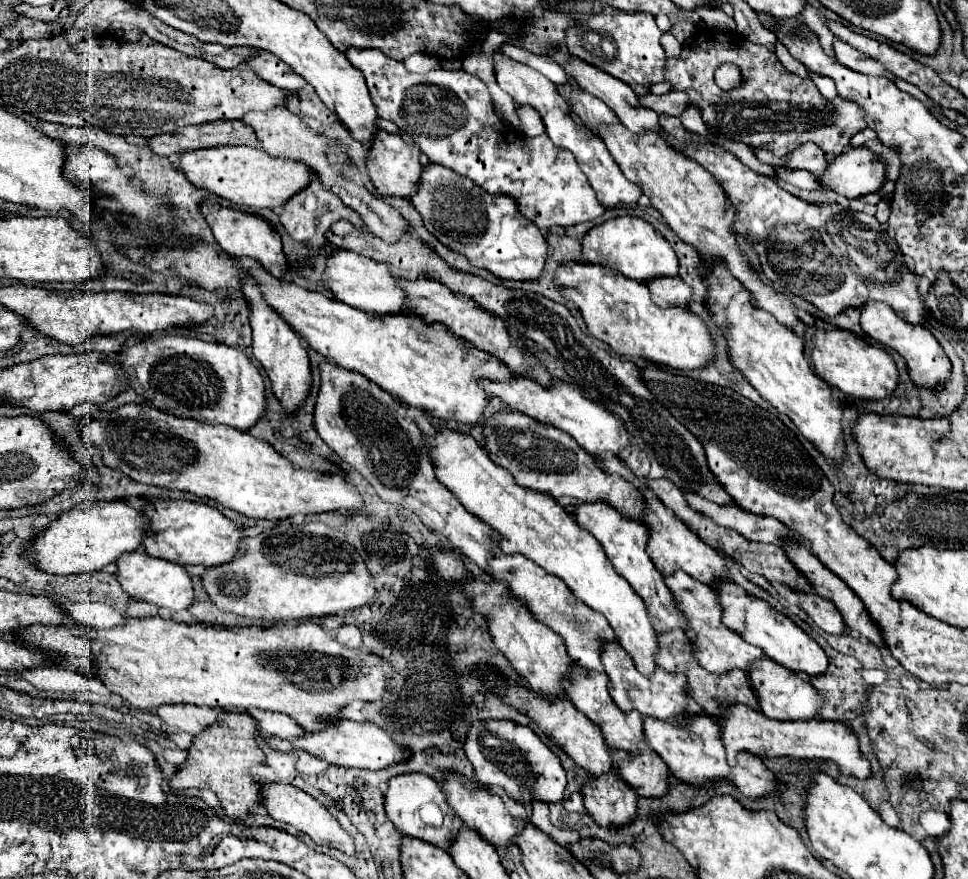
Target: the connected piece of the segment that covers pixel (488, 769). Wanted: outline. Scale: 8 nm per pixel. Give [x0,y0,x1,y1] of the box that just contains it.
[465,721,565,803]

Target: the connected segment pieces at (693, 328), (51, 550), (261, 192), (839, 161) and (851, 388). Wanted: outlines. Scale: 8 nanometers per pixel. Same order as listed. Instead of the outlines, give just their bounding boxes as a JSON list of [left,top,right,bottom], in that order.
[[553,261,715,369],[27,501,147,575],[179,145,317,209],[821,147,887,199],[805,329,897,399]]

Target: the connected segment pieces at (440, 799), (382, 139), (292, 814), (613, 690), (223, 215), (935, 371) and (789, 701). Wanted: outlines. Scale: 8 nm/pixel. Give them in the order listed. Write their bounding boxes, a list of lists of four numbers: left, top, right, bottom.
[[383,773,463,849],[367,129,421,197],[261,781,355,855],[601,643,689,721],[199,201,287,277],[861,303,951,391],[749,659,823,721]]

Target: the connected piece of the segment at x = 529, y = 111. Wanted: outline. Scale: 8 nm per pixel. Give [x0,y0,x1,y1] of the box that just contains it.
[517,107,545,135]

